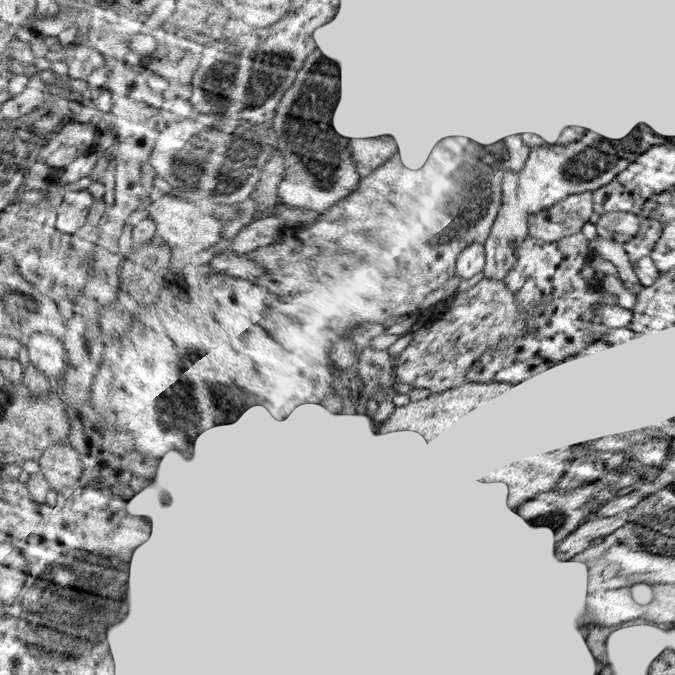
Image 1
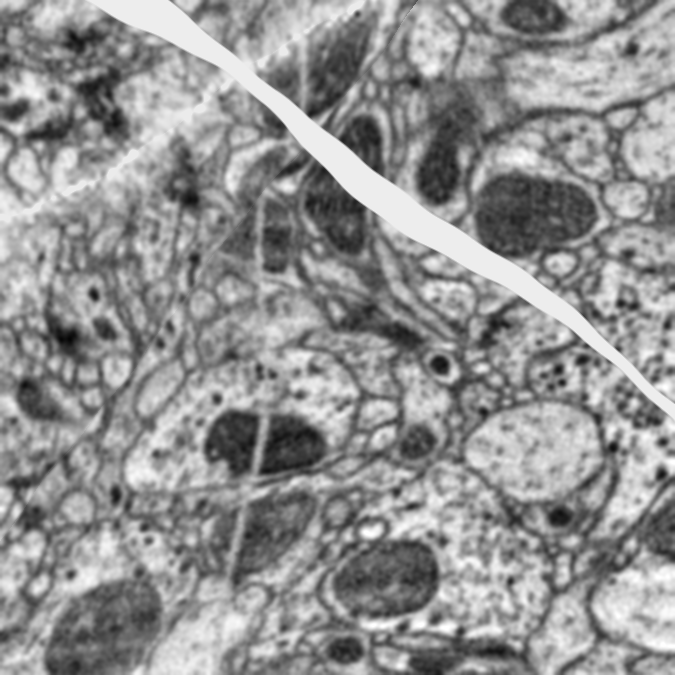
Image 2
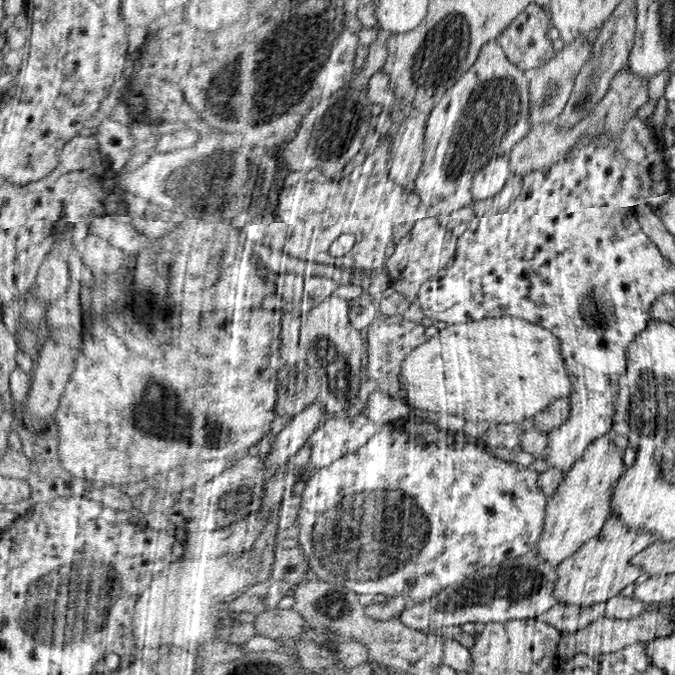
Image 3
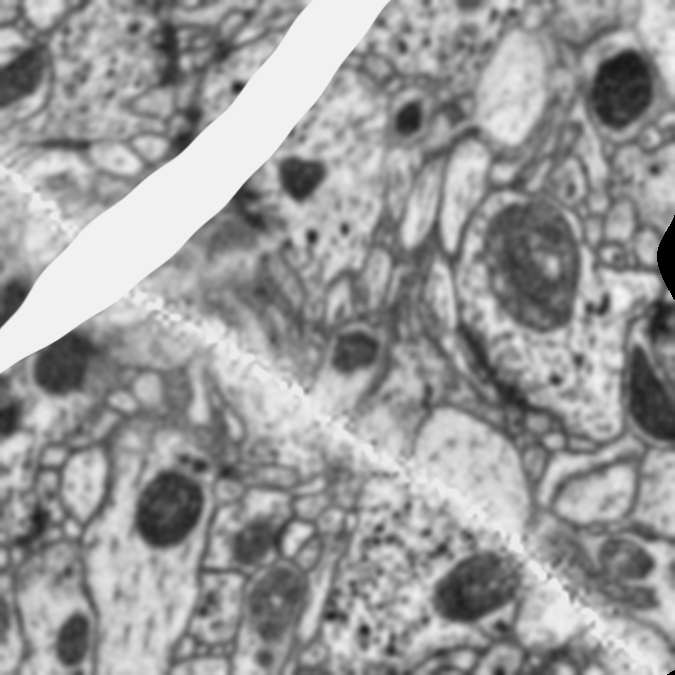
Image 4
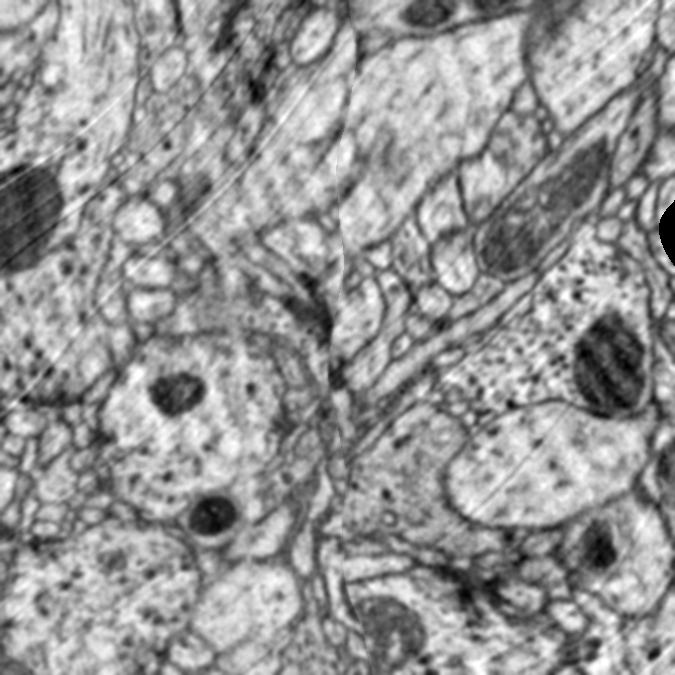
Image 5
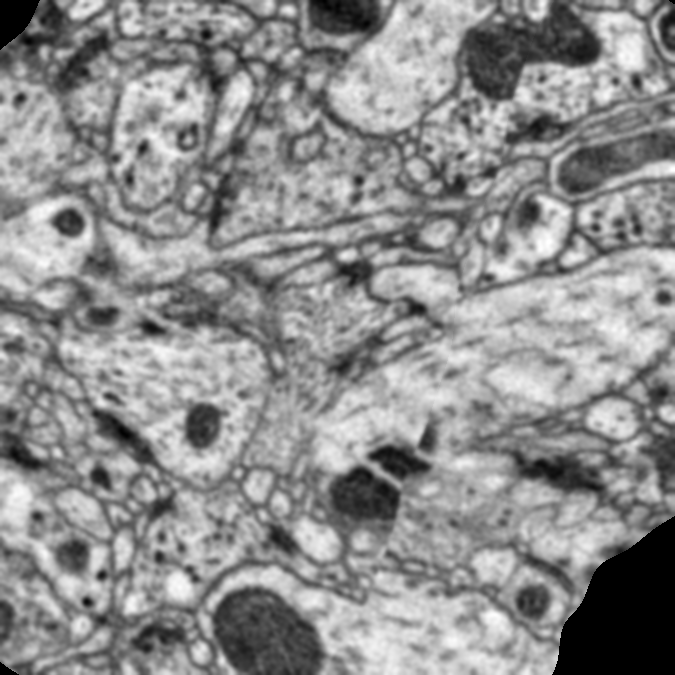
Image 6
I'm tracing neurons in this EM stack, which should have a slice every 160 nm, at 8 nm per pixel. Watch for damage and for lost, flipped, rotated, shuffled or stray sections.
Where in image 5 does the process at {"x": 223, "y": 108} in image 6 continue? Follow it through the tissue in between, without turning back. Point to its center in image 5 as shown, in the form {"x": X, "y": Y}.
{"x": 352, "y": 569}

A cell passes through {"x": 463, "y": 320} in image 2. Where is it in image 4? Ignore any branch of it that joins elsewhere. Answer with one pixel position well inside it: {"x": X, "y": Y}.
{"x": 281, "y": 433}

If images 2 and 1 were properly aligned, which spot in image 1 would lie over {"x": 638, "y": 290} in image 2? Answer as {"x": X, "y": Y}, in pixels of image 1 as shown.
{"x": 533, "y": 264}

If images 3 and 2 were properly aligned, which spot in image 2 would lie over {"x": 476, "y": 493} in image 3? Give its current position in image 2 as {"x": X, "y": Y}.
{"x": 496, "y": 572}

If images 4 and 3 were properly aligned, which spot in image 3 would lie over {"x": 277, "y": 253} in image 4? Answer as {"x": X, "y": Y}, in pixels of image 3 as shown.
{"x": 204, "y": 311}

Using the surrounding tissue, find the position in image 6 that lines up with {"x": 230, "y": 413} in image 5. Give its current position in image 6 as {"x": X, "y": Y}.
{"x": 211, "y": 363}

